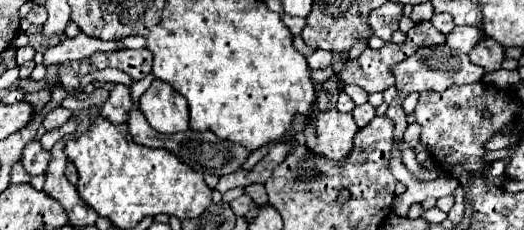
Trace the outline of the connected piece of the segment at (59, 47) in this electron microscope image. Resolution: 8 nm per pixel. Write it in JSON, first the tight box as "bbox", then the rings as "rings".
{"bbox":[43,32,121,66],"rings":[[[81,32],[75,38],[65,38],[59,44],[51,46],[49,50],[45,50],[43,52],[43,62],[45,62],[45,66],[69,64],[69,62],[75,62],[75,60],[89,58],[97,50],[117,50],[117,48],[121,48],[121,46],[117,46],[115,42],[89,38],[87,34]]]}

